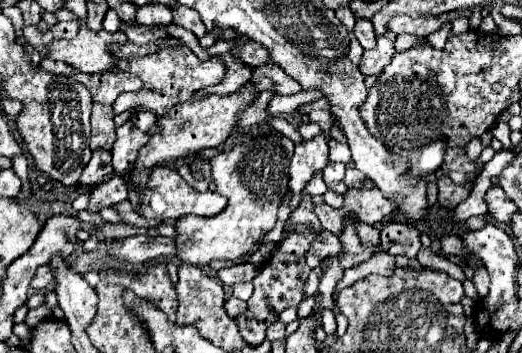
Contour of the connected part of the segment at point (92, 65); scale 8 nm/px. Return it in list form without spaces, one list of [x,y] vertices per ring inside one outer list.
[[[80,26],[76,38],[72,40],[52,40],[48,44],[48,58],[62,60],[80,72],[102,72],[116,66],[116,60],[108,56],[106,46],[112,44],[112,40],[126,40],[122,32],[92,32],[88,26]]]

